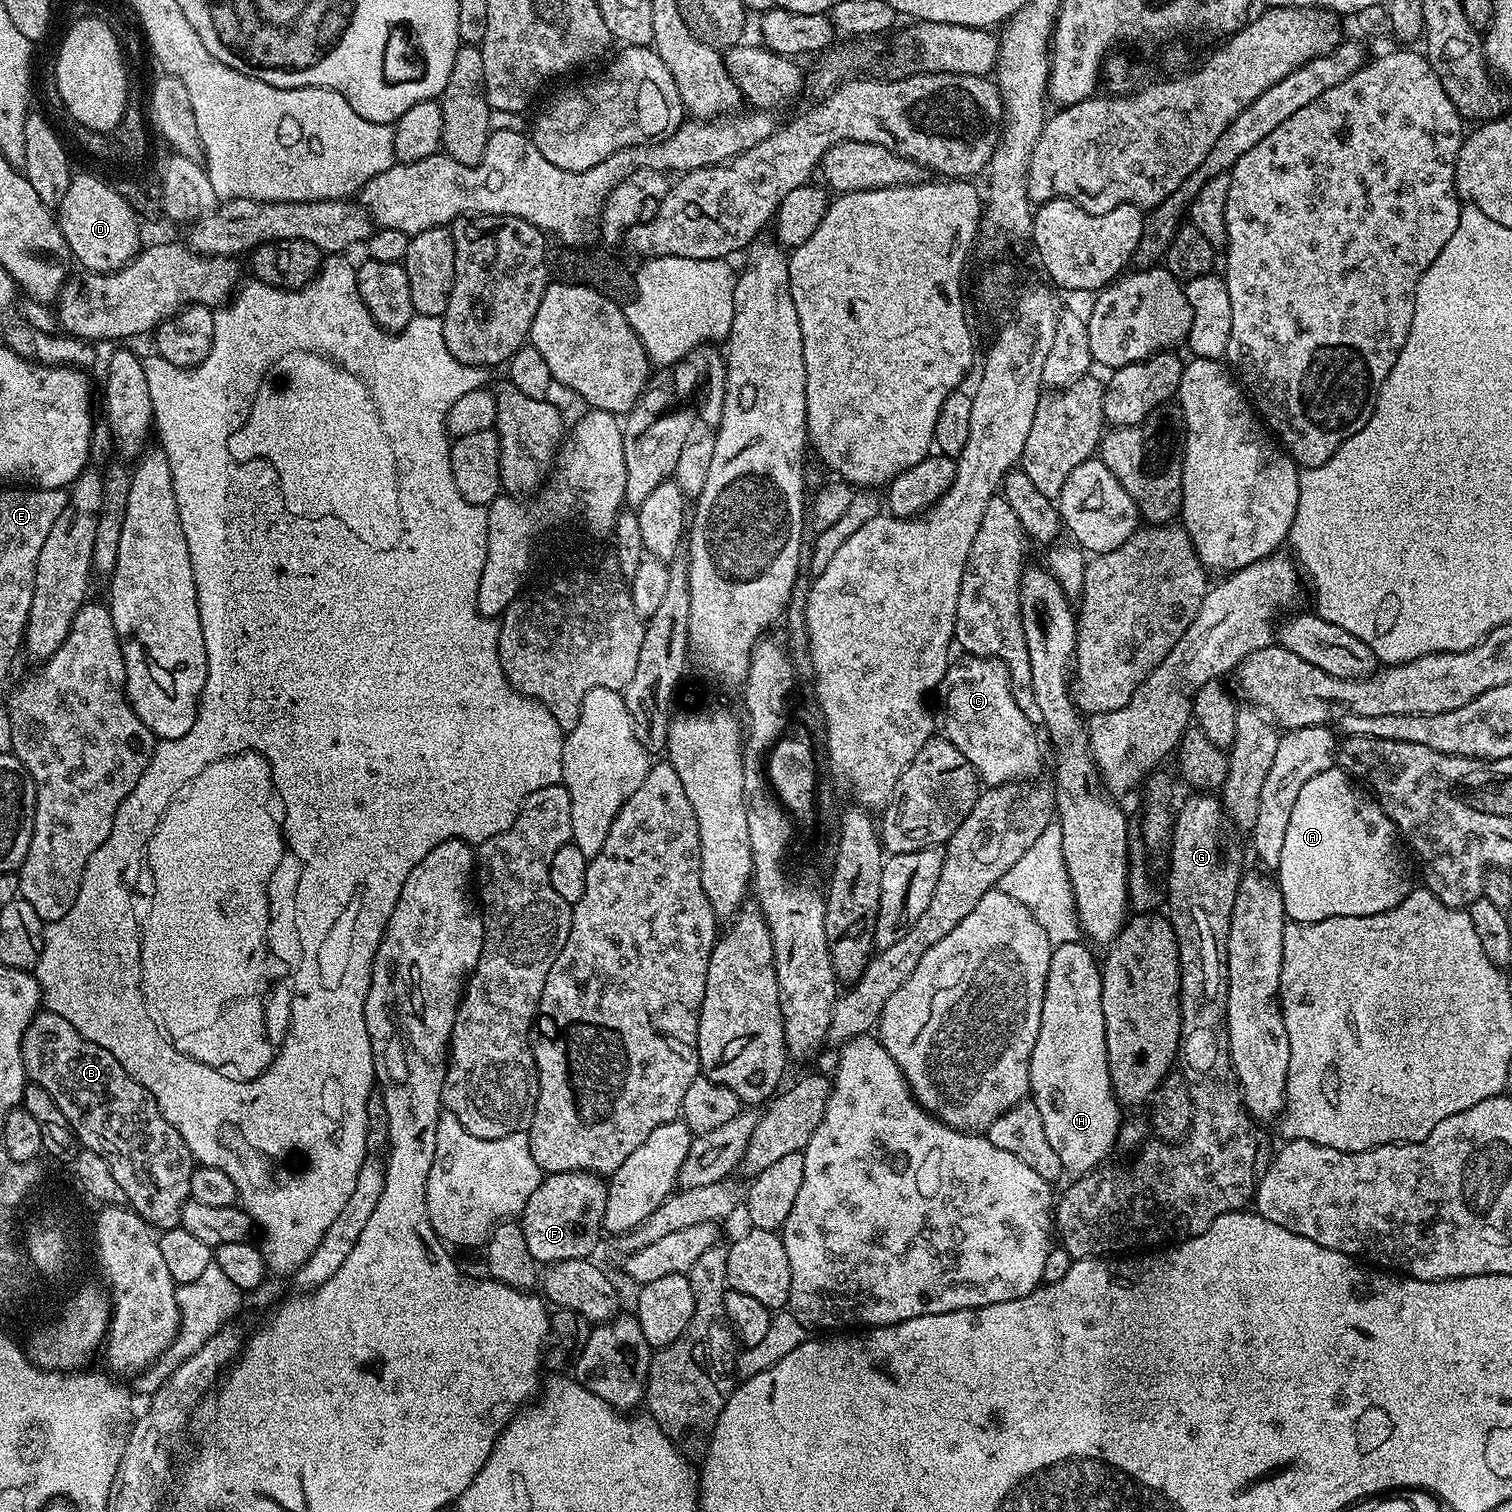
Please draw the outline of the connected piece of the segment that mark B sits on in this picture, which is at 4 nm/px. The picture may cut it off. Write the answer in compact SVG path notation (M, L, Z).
M41 1010L33 1016L22 1038L22 1058L27 1079L47 1090L62 1110L76 1134L79 1145L106 1160L119 1187L126 1193L127 1205L153 1229L164 1231L181 1225L182 1208L189 1199L189 1180L194 1167L192 1152L185 1140L160 1112L156 1099L139 1084L102 1046L90 1042L55 1010Z

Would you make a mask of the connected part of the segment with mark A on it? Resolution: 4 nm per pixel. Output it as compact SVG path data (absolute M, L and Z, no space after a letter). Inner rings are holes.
M1333 766L1314 774L1298 792L1298 802L1294 810L1290 810L1290 826L1286 828L1278 869L1284 915L1293 924L1313 924L1335 916L1382 914L1397 908L1414 890L1396 825L1379 803L1359 786L1343 767Z

